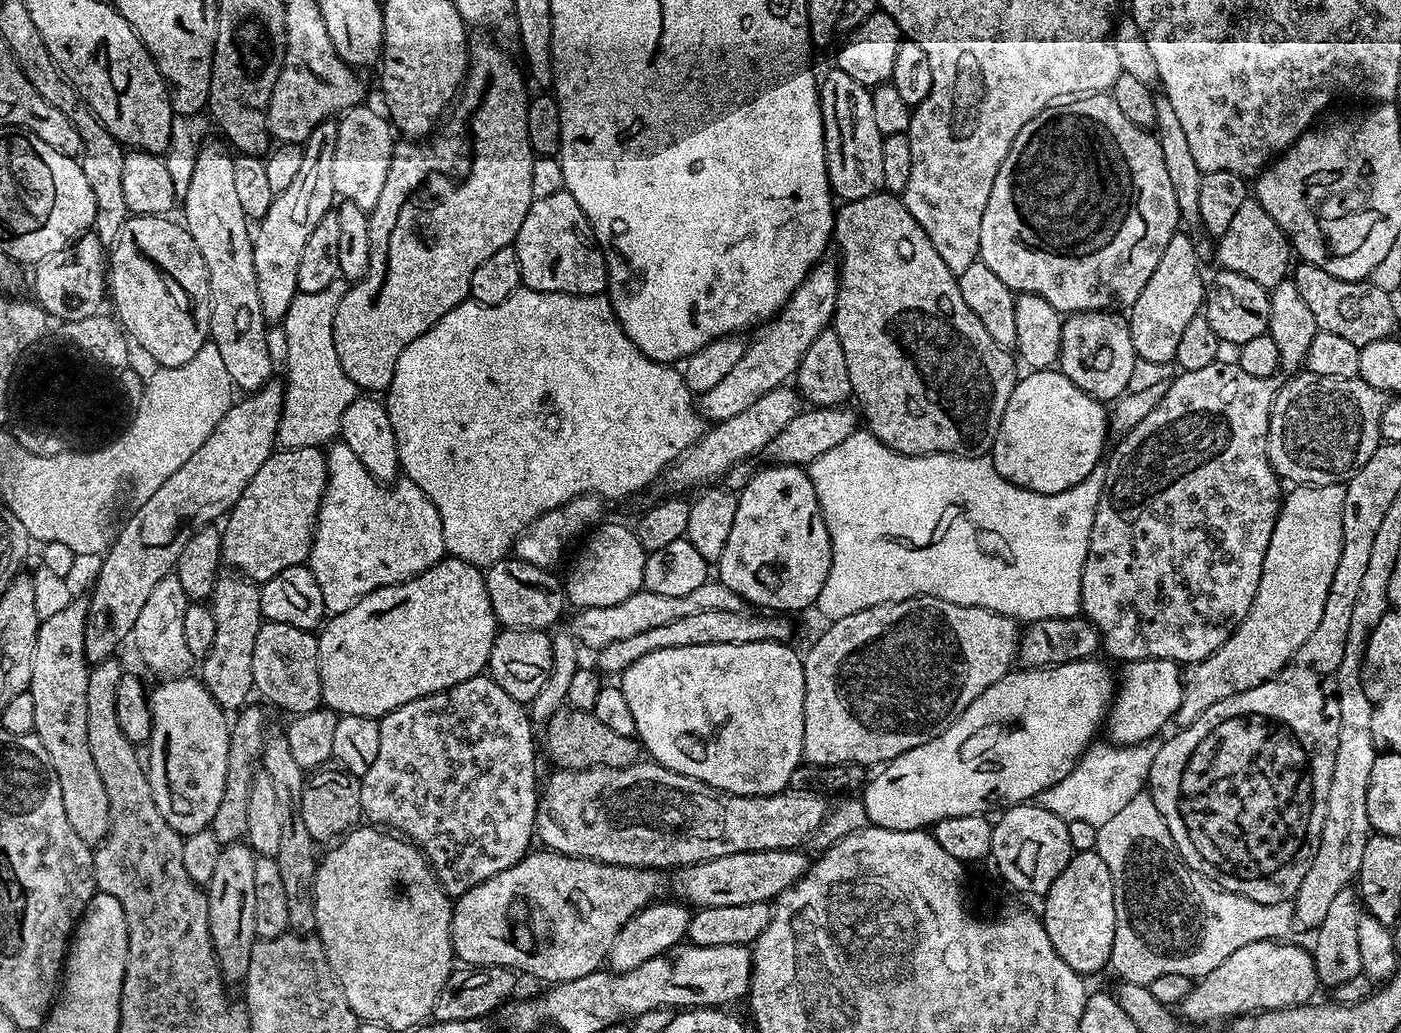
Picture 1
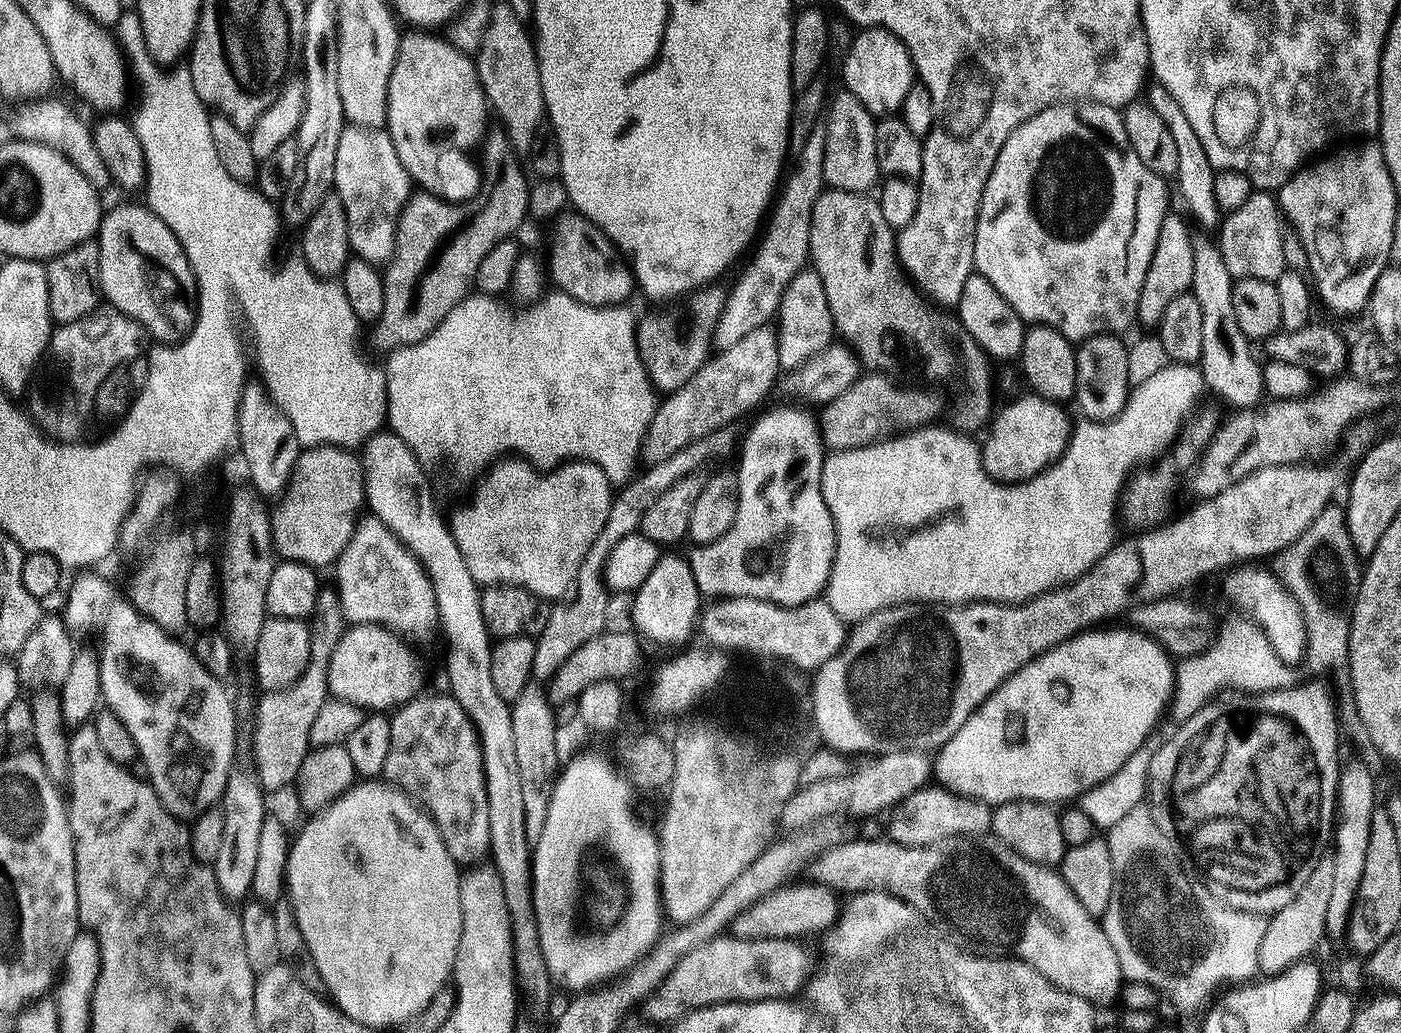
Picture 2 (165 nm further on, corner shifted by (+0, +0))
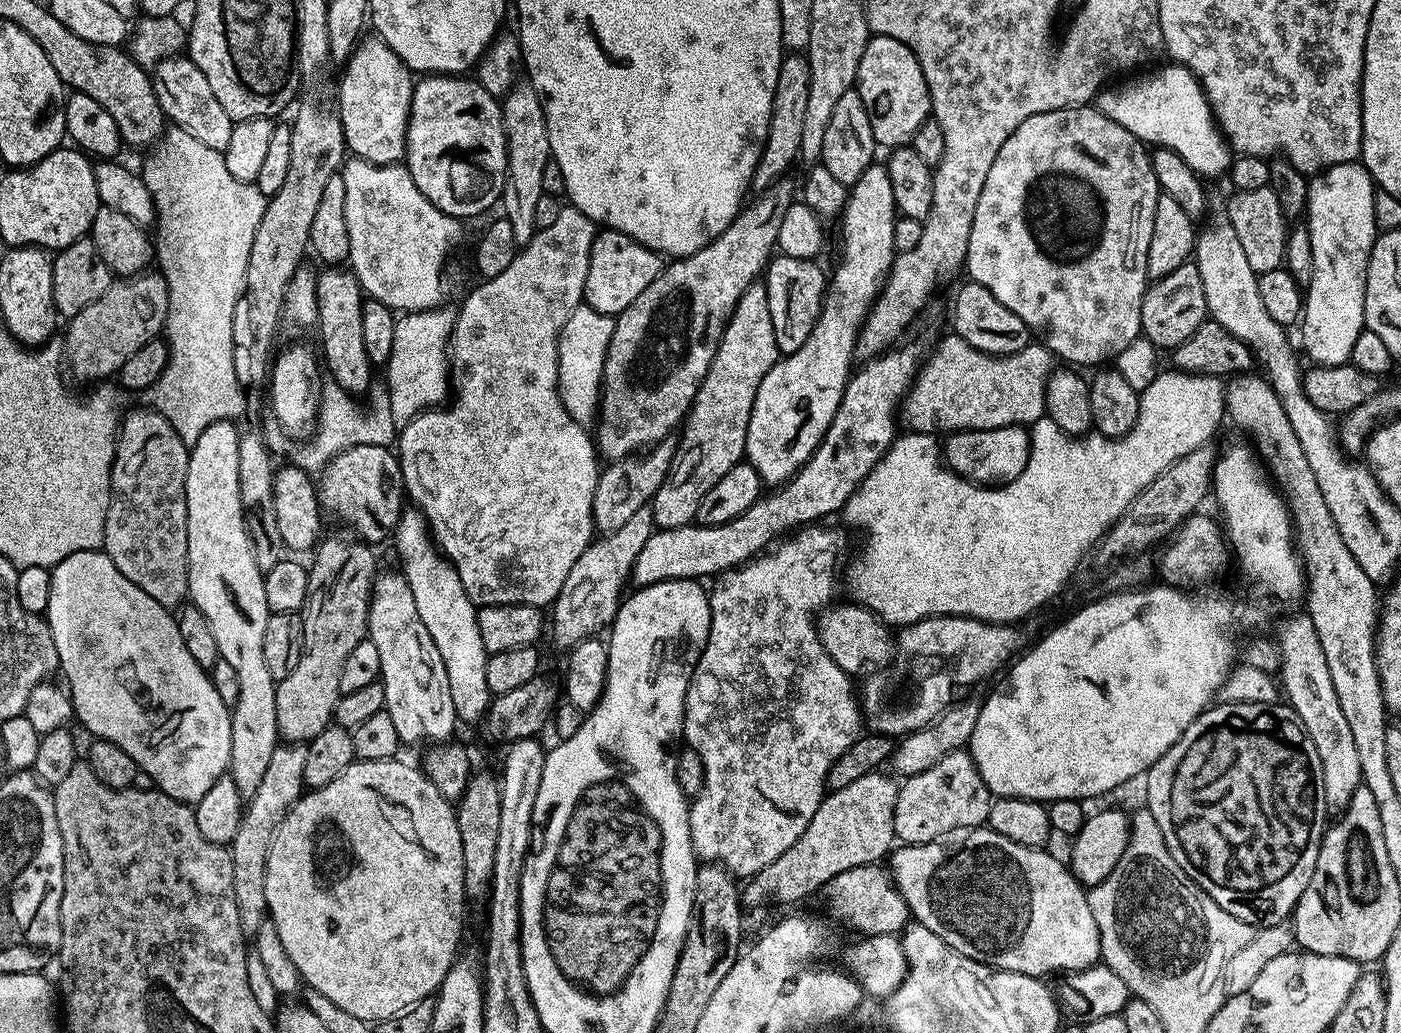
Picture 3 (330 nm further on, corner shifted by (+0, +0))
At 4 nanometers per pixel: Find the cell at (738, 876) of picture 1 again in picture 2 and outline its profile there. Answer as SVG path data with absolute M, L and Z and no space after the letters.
M991 834L959 836L921 848L902 846L887 838L846 840L825 848L812 861L811 879L815 883L840 894L889 892L914 906L929 924L977 956L1025 960L1054 986L1078 994L1078 998L1086 998L1094 1006L1108 1004L1119 997L1125 978L1118 966L1118 954L1114 954L1114 946L1110 946L1101 921L1074 898L1070 886L1066 886L1055 867L1022 858Z

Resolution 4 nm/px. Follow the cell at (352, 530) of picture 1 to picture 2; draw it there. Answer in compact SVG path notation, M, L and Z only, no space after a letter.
M371 514L360 516L349 544L334 563L335 570L334 587L340 599L342 614L349 625L382 624L405 641L428 640L432 631L437 631L436 599L426 570L416 561L411 550L401 544L399 538L378 517Z

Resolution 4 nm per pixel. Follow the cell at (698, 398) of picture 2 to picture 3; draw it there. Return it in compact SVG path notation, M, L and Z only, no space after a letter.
M675 439L659 440L643 454L627 456L625 460L611 461L601 471L598 486L594 490L592 523L595 531L607 534L618 530L636 511L649 507L652 495L662 486L662 482L672 470L678 456L678 444Z

